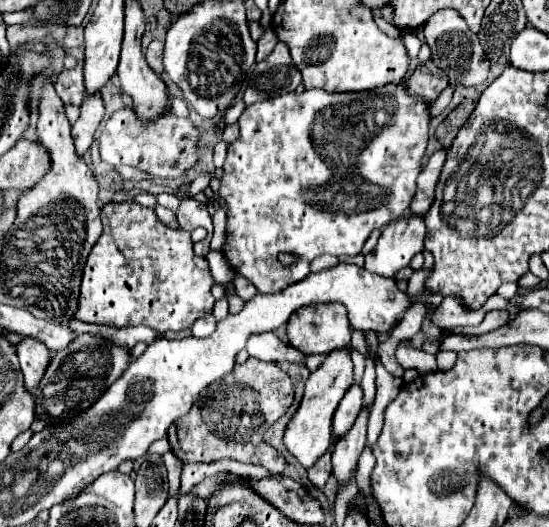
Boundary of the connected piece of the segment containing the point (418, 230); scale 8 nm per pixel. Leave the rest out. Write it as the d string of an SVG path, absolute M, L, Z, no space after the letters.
M411 215L411 217L401 217L389 225L385 225L385 229L381 231L381 237L375 245L375 249L365 255L365 269L383 277L393 277L399 269L407 267L409 261L413 259L413 255L423 251L423 239L427 235L427 227L421 215Z

